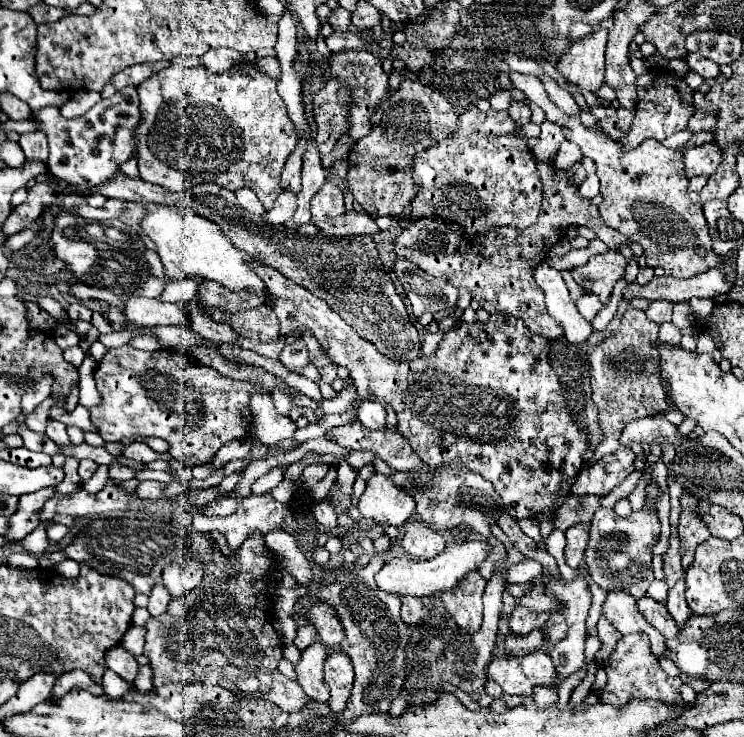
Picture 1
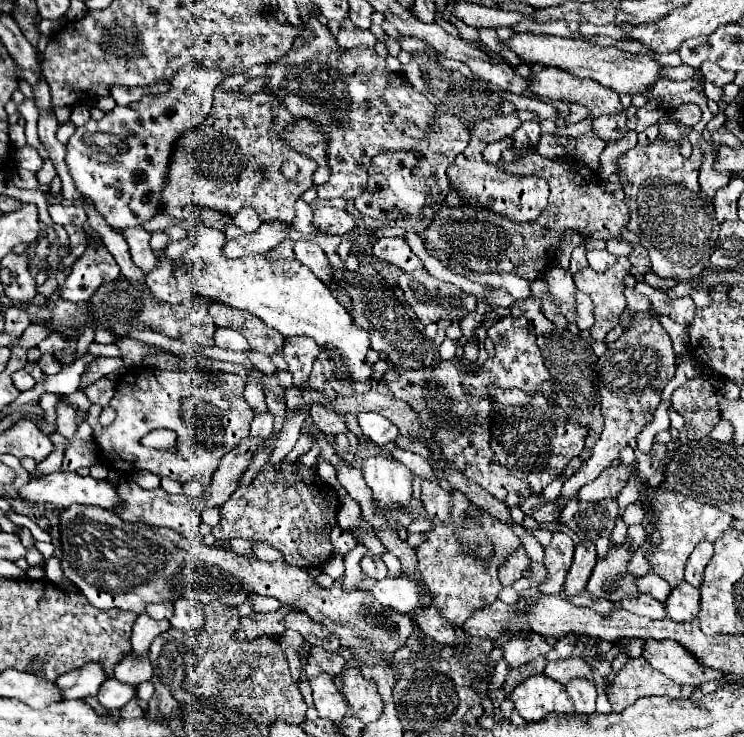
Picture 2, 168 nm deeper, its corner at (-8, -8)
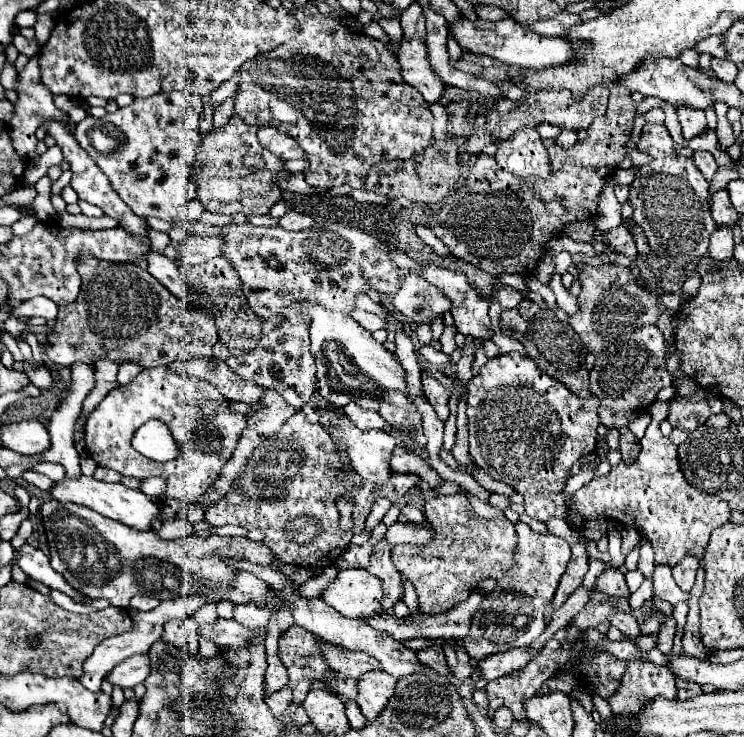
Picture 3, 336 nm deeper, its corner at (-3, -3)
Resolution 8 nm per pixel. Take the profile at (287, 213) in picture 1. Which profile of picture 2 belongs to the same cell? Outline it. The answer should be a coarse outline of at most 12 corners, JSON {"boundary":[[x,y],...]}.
{"boundary":[[262,222],[228,240],[224,256],[262,254],[288,238],[288,222]]}

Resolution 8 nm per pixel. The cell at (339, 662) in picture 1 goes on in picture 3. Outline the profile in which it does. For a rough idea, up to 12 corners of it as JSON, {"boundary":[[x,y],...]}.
{"boundary":[[371,671],[355,701],[369,721],[387,707],[395,677]]}

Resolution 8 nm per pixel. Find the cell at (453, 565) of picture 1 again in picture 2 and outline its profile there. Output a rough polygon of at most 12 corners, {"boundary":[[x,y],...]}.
{"boundary":[[406,574],[370,588],[380,606],[410,614],[422,598]]}

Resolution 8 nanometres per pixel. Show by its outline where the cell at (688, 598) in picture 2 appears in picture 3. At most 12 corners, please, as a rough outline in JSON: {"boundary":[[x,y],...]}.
{"boundary":[[655,567],[655,597],[671,605],[689,599],[671,575],[671,567]]}

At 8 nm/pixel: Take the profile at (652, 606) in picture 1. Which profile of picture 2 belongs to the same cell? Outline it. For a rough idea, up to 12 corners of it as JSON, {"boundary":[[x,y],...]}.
{"boundary":[[642,594],[624,598],[622,606],[652,620],[666,618],[664,604]]}

